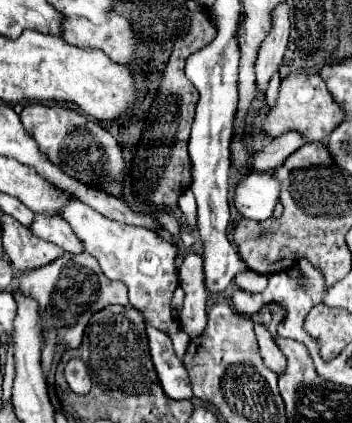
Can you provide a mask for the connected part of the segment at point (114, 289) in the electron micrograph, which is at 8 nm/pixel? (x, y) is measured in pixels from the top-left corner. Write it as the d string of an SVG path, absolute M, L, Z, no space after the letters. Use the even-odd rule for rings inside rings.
M64 253L64 257L52 261L42 269L22 273L18 281L20 281L18 289L40 303L40 319L46 327L44 329L46 347L42 351L44 375L48 375L50 371L52 355L58 339L64 341L66 349L76 349L80 347L84 329L94 311L100 311L108 305L128 305L128 291L124 289L124 285L120 281L108 281L108 277L104 277L104 273L100 271L96 259L88 253L82 255ZM50 323L58 323L58 325L50 325Z

